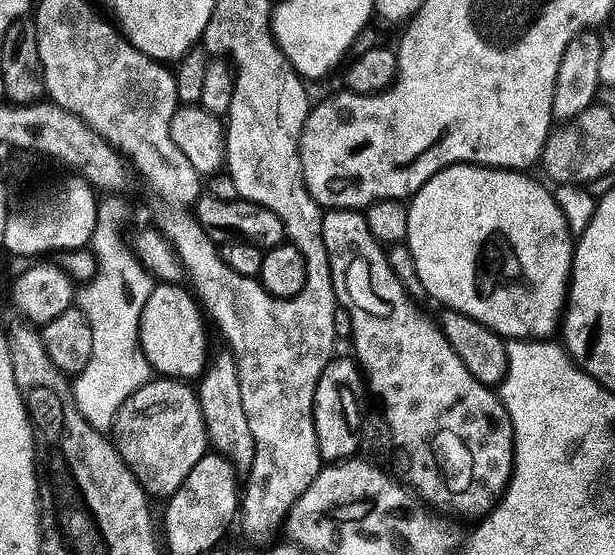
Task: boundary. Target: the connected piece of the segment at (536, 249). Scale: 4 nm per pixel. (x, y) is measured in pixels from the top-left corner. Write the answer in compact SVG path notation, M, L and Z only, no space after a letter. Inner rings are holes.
M460 163L459 165L455 165L454 167L448 167L447 169L443 169L439 173L435 173L435 177L431 177L429 181L425 185L423 185L423 189L419 189L419 193L417 195L412 196L411 202L408 204L409 208L409 238L407 240L407 248L409 247L409 251L413 254L413 267L417 270L417 279L419 282L425 286L425 291L430 295L433 299L438 299L439 302L442 303L442 308L448 309L450 311L458 311L459 313L463 313L467 317L471 317L475 321L479 321L484 325L487 329L491 329L497 335L500 335L502 339L506 341L549 341L554 338L553 335L558 334L559 324L562 322L564 313L565 313L565 304L569 298L569 285L573 277L573 252L575 250L575 236L567 225L567 217L563 217L563 209L559 209L559 205L557 204L556 194L540 178L532 179L532 174L526 173L524 171L504 171L503 169L495 169L494 167L476 167L475 165L471 165L470 163Z

